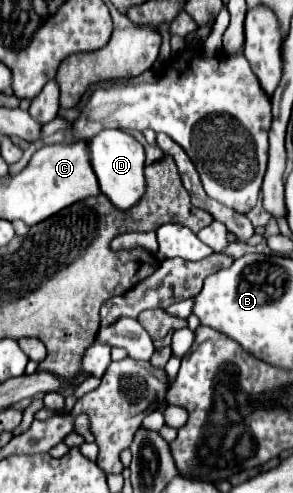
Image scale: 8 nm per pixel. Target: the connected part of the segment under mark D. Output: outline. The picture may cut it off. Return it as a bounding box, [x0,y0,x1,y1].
[90,130,146,210]

